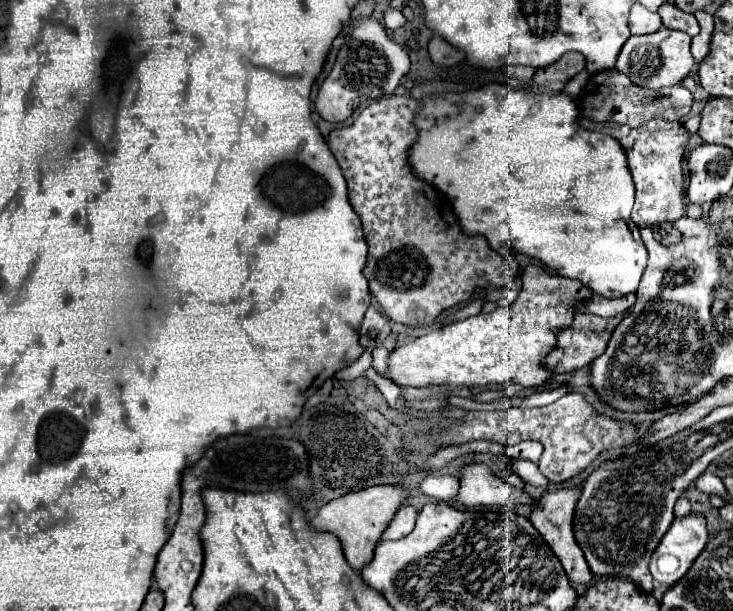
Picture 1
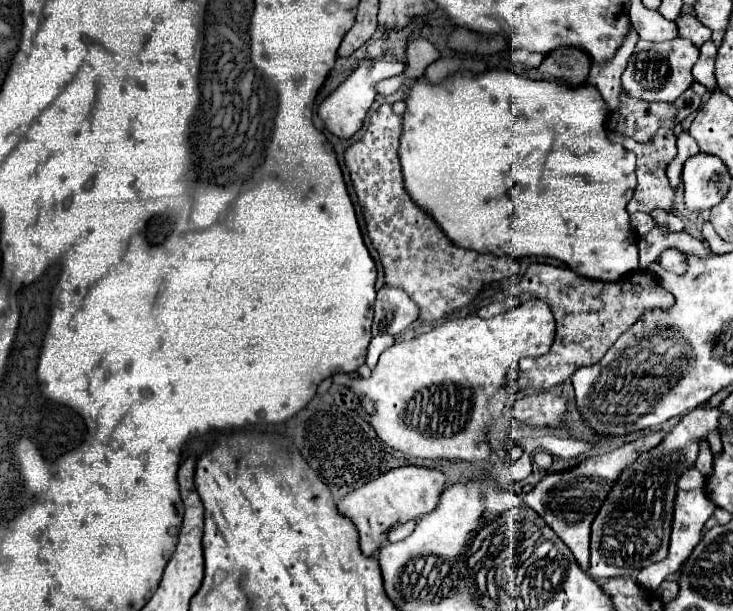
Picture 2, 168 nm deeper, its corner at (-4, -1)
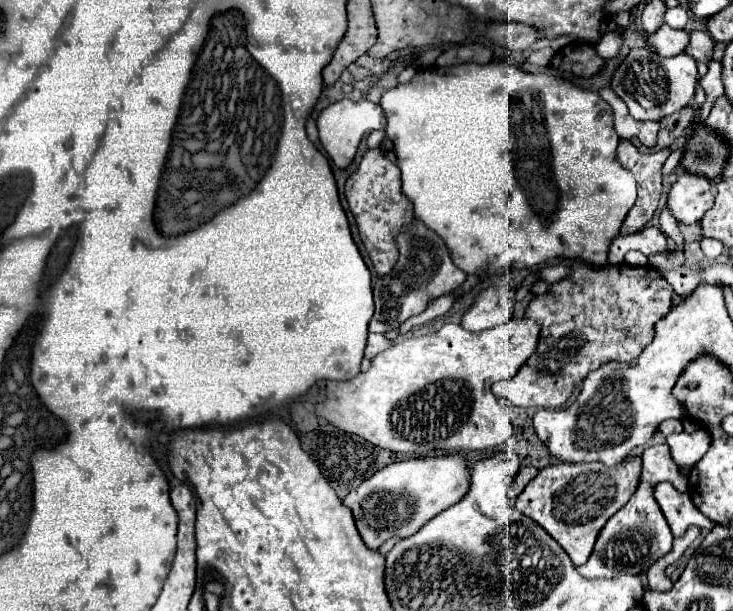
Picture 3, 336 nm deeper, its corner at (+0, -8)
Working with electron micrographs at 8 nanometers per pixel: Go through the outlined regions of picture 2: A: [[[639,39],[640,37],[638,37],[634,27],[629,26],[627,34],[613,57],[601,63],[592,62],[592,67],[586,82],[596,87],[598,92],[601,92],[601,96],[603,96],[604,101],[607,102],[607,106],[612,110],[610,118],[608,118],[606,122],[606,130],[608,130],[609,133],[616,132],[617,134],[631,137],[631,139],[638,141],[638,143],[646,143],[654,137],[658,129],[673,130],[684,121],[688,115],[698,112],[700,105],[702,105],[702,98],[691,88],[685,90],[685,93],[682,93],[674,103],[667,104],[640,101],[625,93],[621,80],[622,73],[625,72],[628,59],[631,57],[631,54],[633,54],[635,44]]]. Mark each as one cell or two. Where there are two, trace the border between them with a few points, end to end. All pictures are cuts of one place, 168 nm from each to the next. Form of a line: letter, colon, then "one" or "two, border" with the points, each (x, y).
A: two, border (622, 89), (619, 96), (619, 104), (612, 111)

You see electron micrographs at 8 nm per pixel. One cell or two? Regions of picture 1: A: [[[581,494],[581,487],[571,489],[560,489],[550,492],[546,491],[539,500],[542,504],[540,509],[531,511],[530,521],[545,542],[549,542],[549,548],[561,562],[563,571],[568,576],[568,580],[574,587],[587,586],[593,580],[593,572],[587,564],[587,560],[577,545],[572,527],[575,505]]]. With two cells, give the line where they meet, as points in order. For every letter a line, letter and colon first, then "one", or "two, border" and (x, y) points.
A: one

